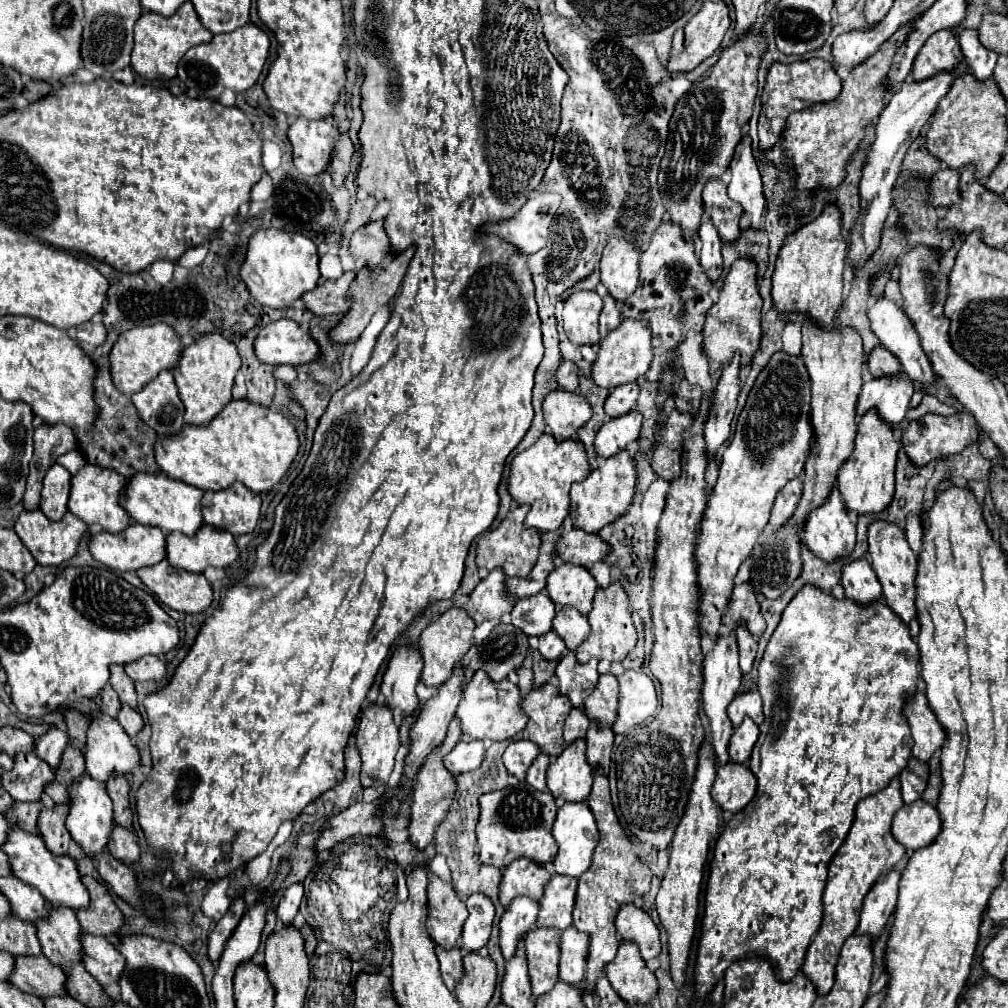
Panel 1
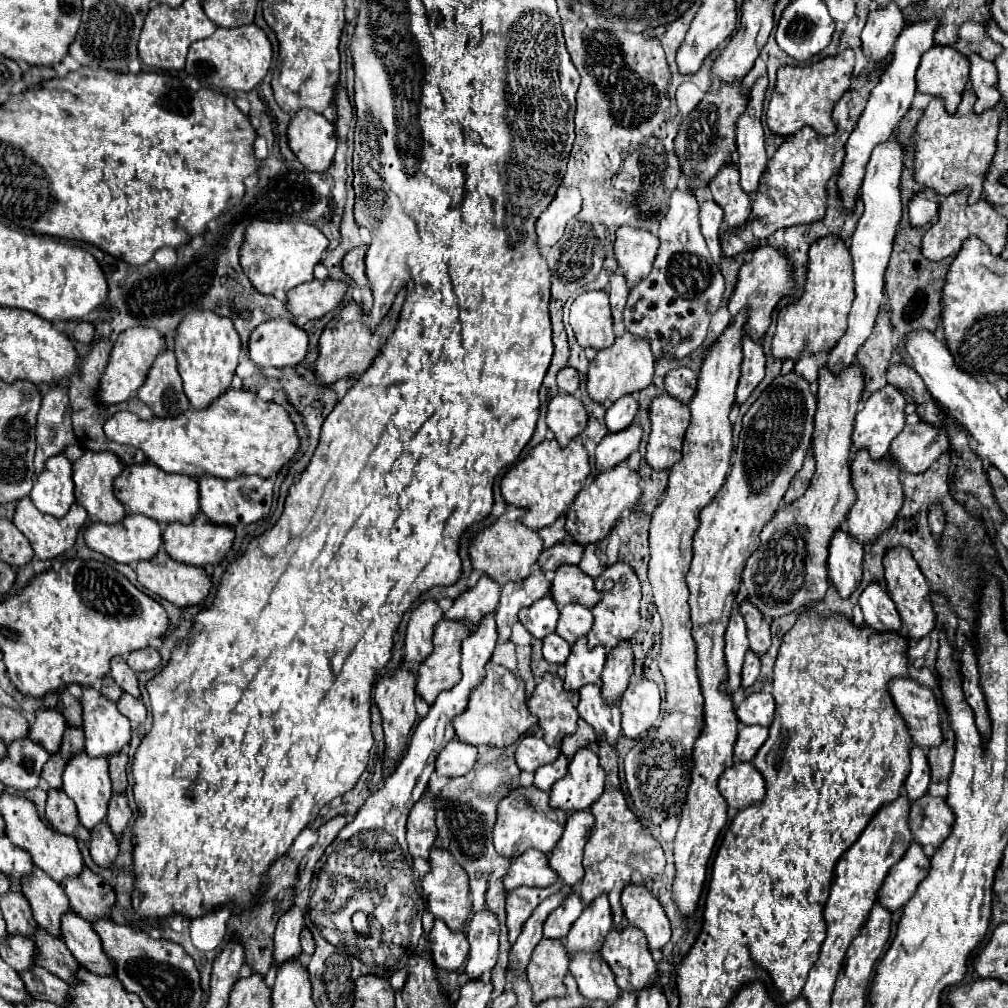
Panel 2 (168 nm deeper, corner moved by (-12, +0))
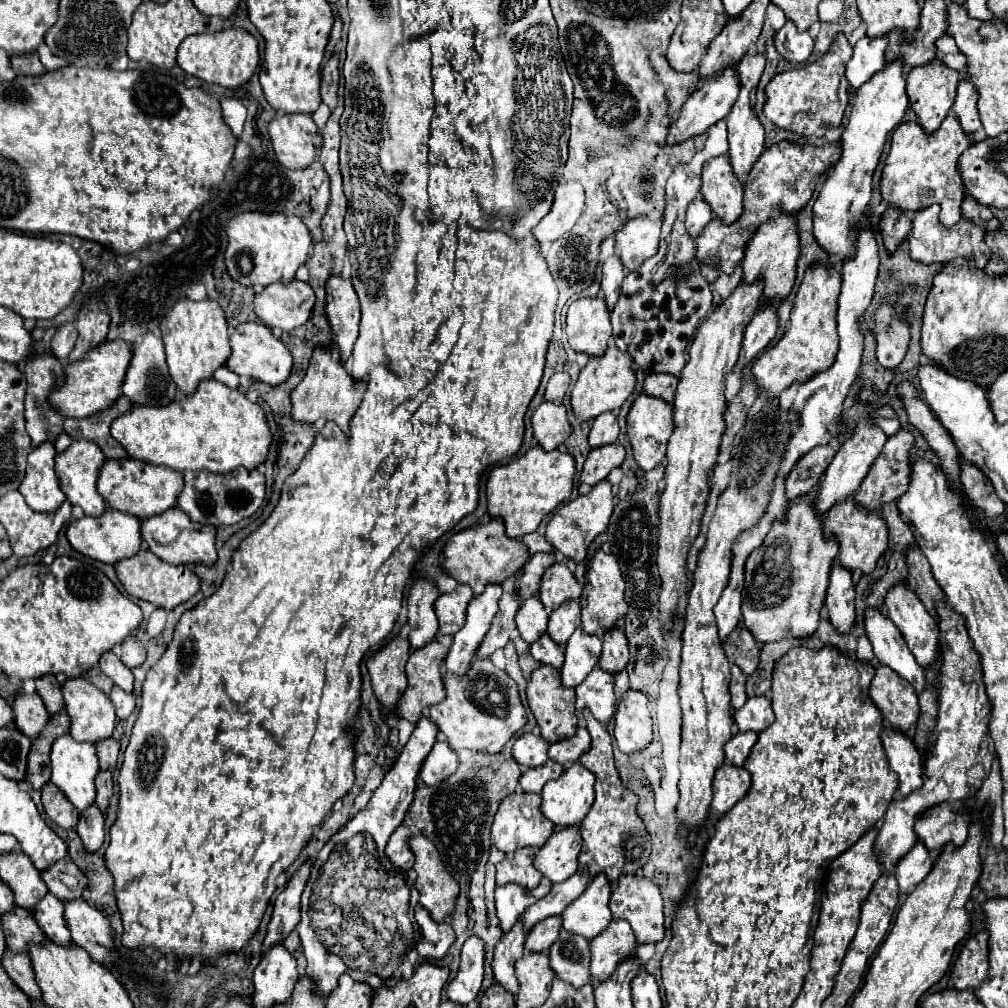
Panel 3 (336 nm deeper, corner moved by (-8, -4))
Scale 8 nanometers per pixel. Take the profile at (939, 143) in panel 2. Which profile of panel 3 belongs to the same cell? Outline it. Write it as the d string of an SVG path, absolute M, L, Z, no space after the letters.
M947 115L941 127L931 135L925 135L917 121L901 123L891 137L891 151L881 173L881 197L903 213L919 211L937 203L941 205L941 225L951 227L961 219L961 201L965 189L957 171L957 159L967 147L971 147L971 141L963 133L955 115Z

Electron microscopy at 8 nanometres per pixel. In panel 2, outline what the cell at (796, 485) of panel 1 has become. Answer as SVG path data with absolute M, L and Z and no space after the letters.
M809 455L805 459L805 463L803 463L803 469L793 477L793 481L791 481L791 485L789 485L789 489L787 489L785 497L783 497L783 503L785 505L793 503L795 499L799 499L807 491L813 473L815 473L815 459L813 459L813 455Z

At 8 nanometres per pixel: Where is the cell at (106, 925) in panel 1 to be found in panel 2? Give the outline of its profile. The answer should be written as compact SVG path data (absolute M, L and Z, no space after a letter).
M83 869L79 877L65 879L63 889L71 901L71 909L85 921L95 923L97 919L109 919L115 905L113 887L89 869Z

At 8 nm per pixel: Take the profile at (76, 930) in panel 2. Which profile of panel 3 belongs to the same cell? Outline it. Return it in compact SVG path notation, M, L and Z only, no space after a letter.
M47 893L41 903L37 903L37 907L33 909L33 917L51 941L59 945L71 943L71 935L63 919L63 903L53 893Z

